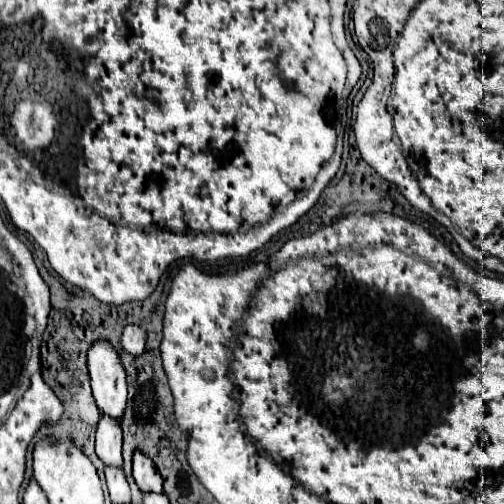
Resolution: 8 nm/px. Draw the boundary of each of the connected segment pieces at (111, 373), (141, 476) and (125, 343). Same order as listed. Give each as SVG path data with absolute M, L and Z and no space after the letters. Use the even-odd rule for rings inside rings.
M96 342L88 352L92 392L102 414L122 420L126 406L126 374L116 350L108 342Z
M140 452L134 454L132 476L142 492L156 492L156 494L162 492L162 478L160 478L156 466L150 462L150 458L146 458Z
M126 326L122 334L122 348L138 358L144 352L144 342L146 342L146 332L140 326Z

